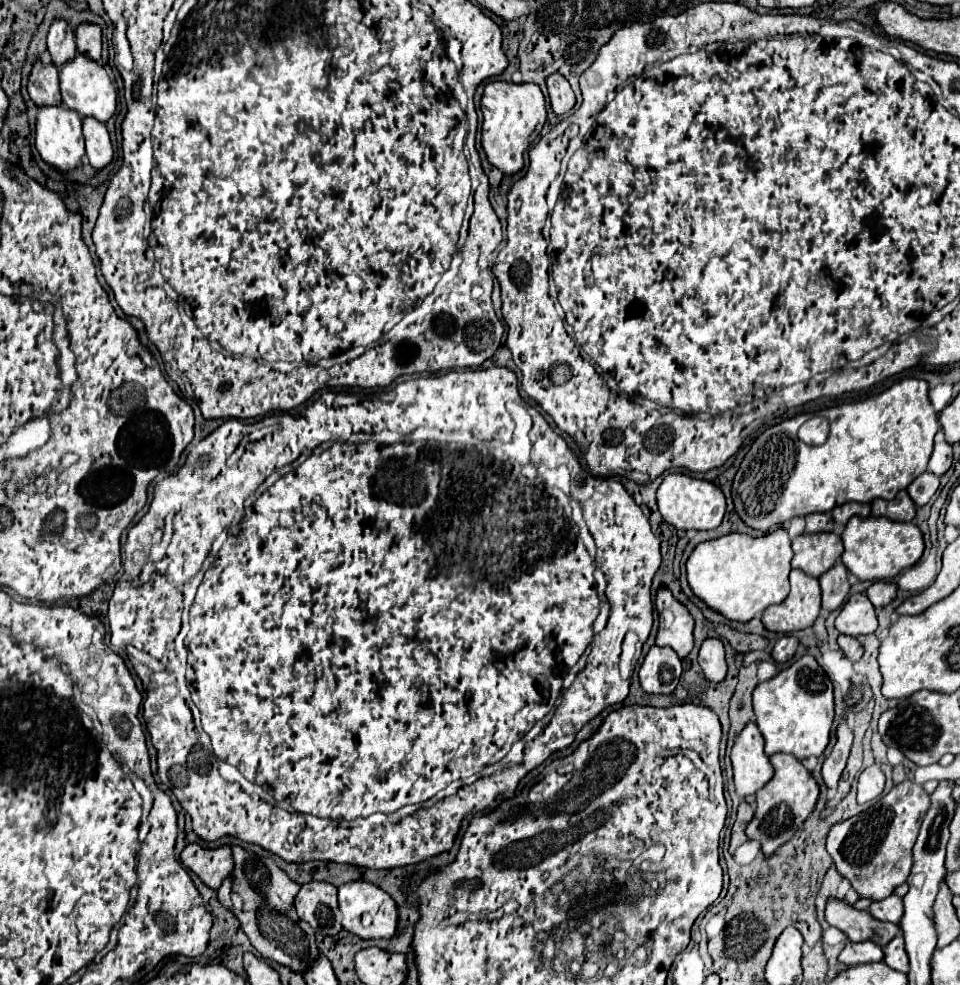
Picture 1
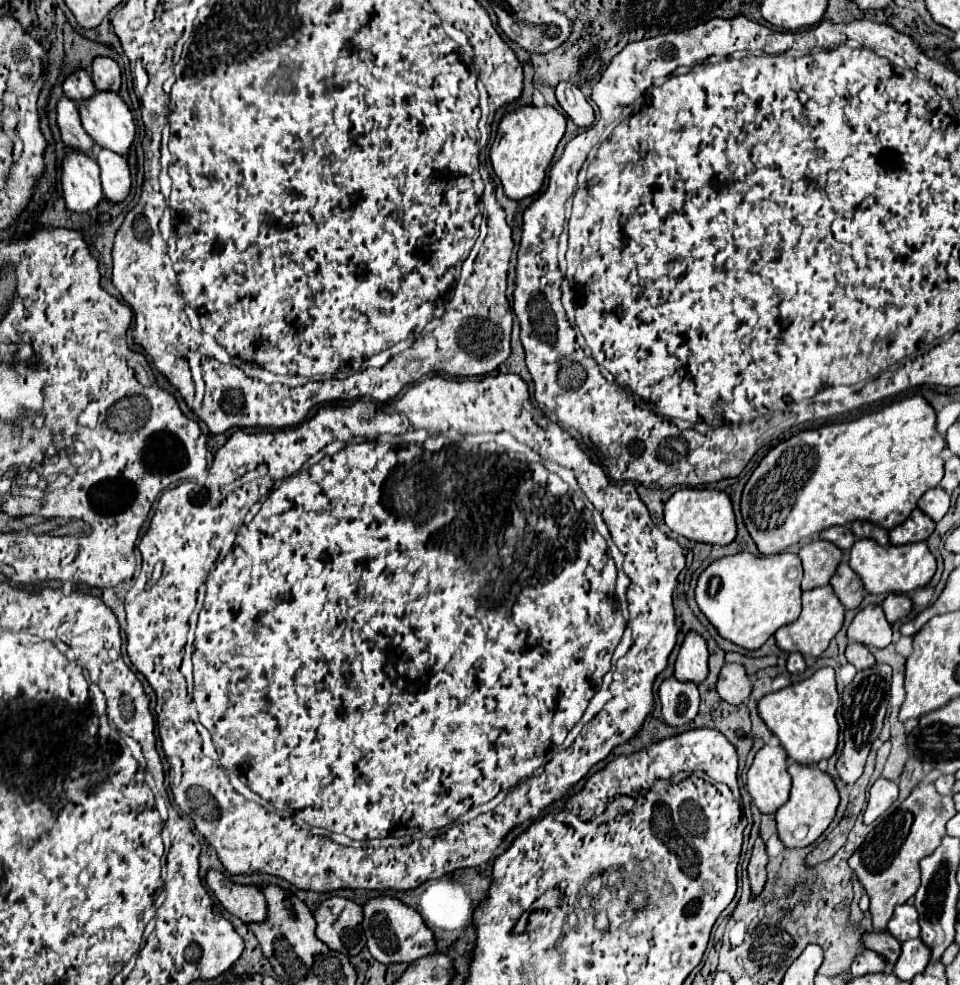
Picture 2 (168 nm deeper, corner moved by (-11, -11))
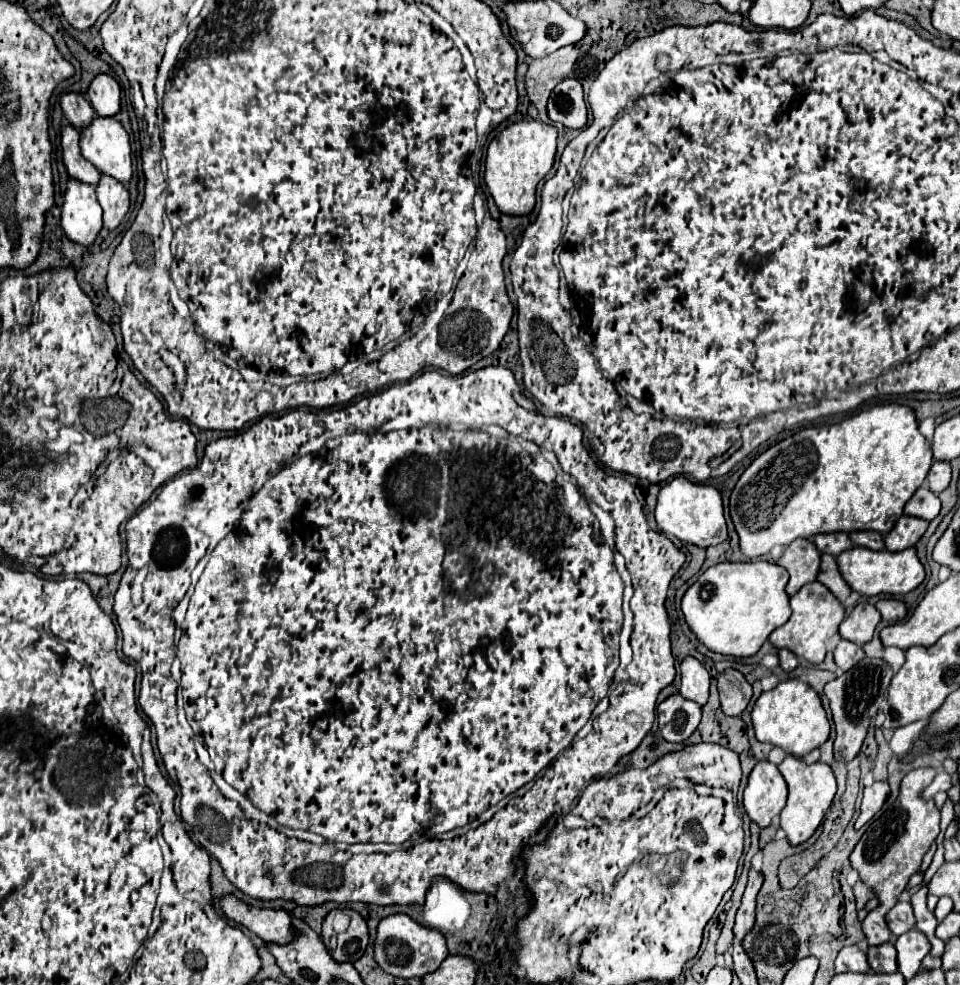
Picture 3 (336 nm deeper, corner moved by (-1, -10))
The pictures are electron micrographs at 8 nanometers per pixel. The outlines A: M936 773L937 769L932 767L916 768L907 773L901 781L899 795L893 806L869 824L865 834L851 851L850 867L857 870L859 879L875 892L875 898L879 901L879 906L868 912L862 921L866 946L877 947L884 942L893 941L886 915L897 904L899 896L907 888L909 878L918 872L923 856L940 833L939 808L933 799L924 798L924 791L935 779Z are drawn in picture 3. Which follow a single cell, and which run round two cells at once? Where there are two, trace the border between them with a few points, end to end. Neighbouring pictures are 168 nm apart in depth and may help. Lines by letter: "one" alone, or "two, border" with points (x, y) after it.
A: one

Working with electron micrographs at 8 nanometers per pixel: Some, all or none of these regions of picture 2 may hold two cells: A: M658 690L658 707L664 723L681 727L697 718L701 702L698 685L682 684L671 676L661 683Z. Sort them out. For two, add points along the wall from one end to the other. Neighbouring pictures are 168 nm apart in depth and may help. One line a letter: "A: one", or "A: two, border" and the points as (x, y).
A: one

